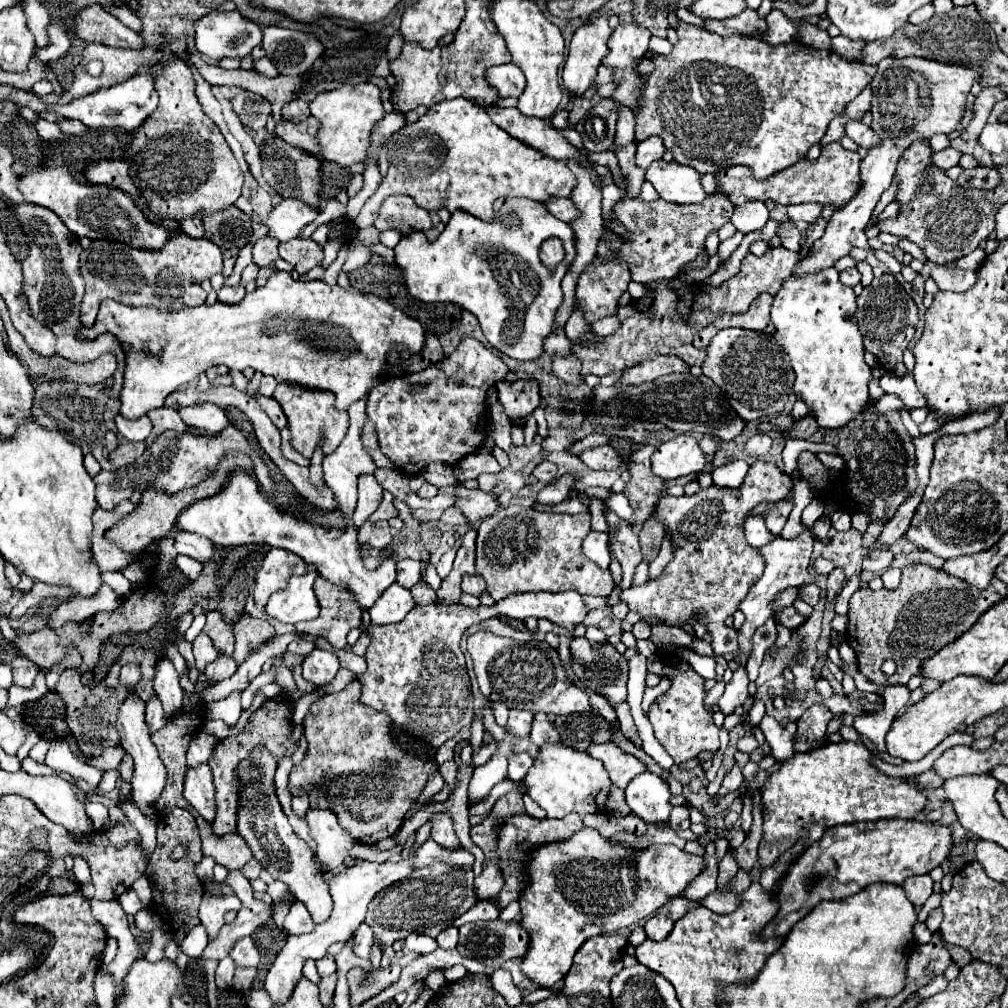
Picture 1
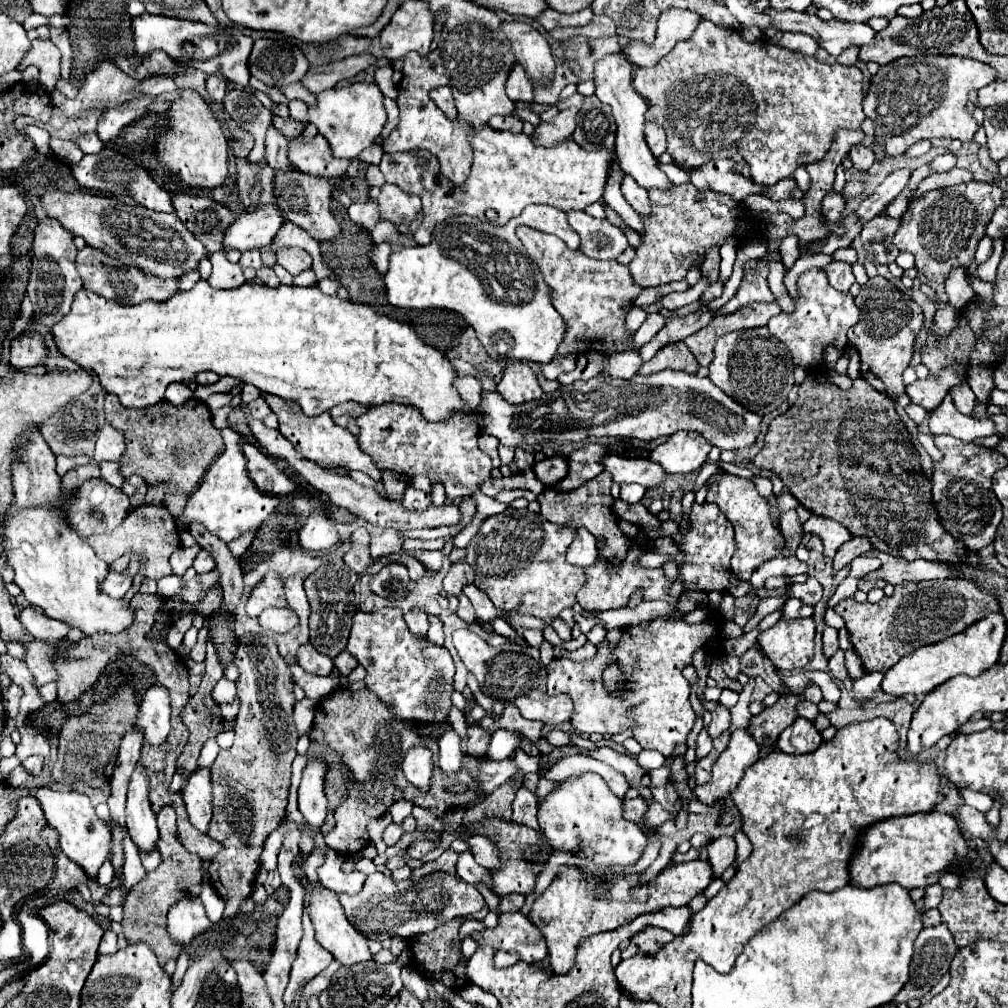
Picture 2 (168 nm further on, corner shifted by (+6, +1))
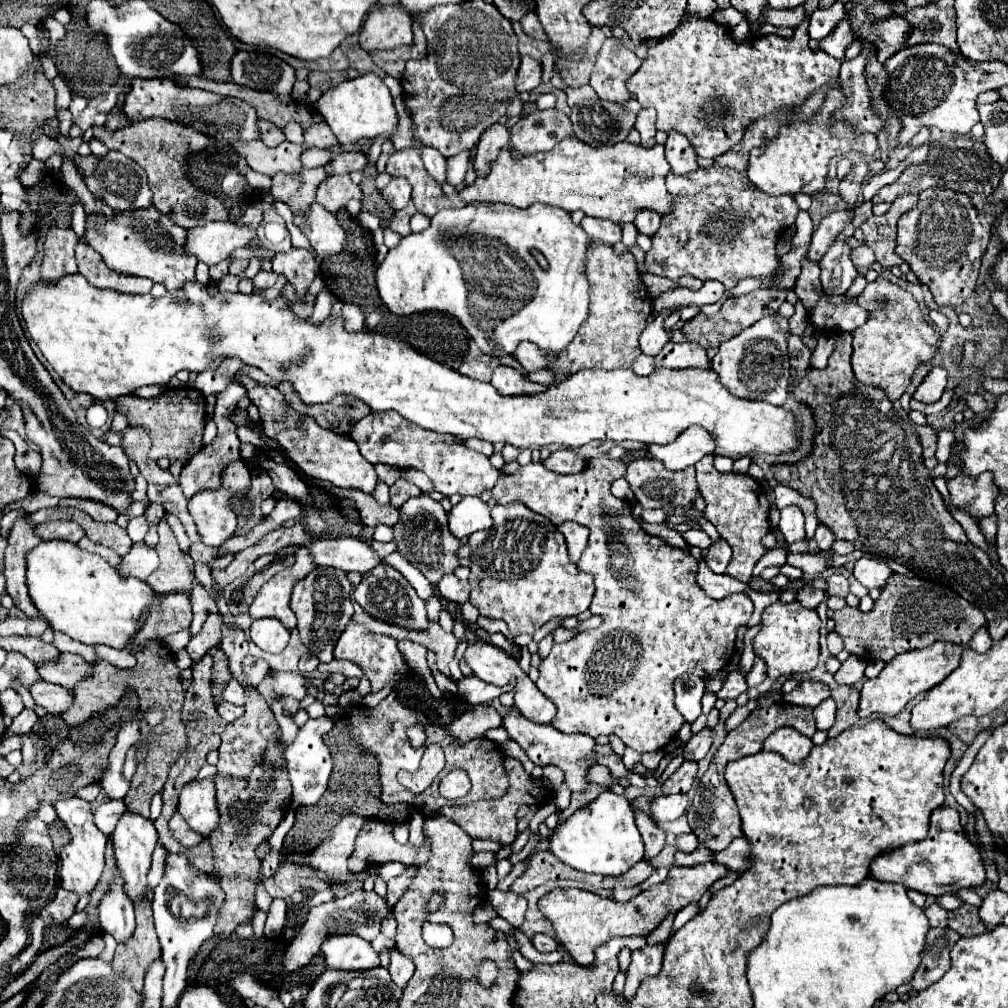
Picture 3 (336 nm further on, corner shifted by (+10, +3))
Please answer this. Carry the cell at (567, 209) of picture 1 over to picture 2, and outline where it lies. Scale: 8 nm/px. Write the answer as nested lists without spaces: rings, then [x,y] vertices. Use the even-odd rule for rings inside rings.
[[[582,210],[566,212],[566,218],[570,226],[578,232],[580,250],[586,256],[598,260],[614,260],[628,248],[624,232],[608,220],[598,220]]]

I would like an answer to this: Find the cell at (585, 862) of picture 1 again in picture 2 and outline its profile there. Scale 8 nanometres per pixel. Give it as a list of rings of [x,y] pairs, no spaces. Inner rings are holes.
[[[704,860],[668,864],[654,876],[654,882],[640,882],[640,874],[598,878],[590,872],[582,872],[578,866],[568,866],[562,874],[554,876],[552,884],[536,898],[528,920],[542,932],[548,944],[550,968],[554,974],[566,974],[574,964],[576,946],[582,938],[616,930],[618,926],[634,920],[640,914],[656,912],[666,906],[684,906],[698,892],[706,890],[712,882],[712,868]]]

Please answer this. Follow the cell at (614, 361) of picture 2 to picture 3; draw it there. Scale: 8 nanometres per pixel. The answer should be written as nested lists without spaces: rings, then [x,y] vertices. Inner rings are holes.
[[[640,354],[640,356],[636,358],[632,370],[634,370],[636,374],[652,374],[652,372],[654,372],[654,358]]]

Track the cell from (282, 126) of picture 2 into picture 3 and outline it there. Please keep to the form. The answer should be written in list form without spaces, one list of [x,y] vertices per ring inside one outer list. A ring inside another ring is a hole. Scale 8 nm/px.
[[[260,120],[260,122],[258,122],[258,128],[260,128],[260,140],[262,140],[268,148],[276,148],[278,144],[282,144],[282,142],[286,140],[284,132],[282,132],[280,128],[272,126],[272,124],[266,122],[266,120]]]

